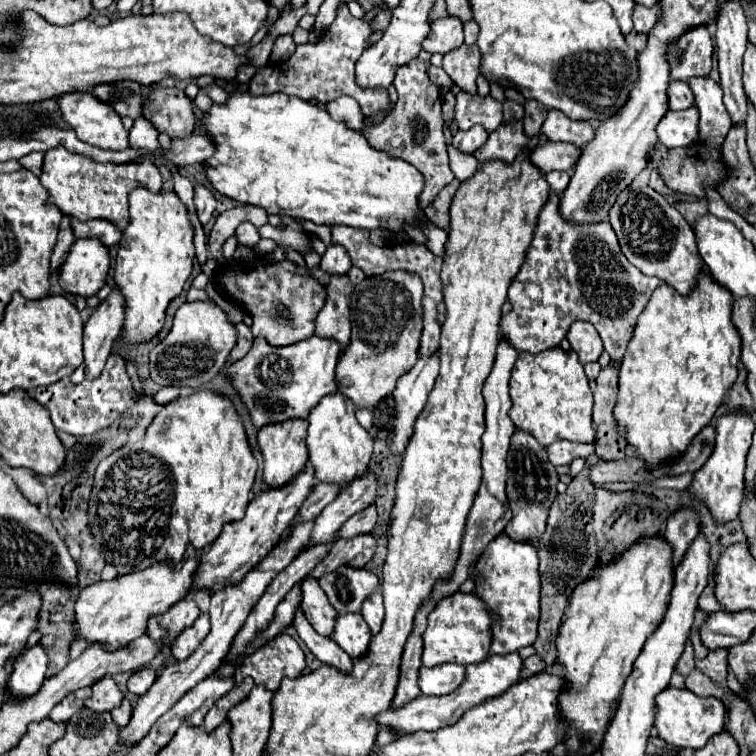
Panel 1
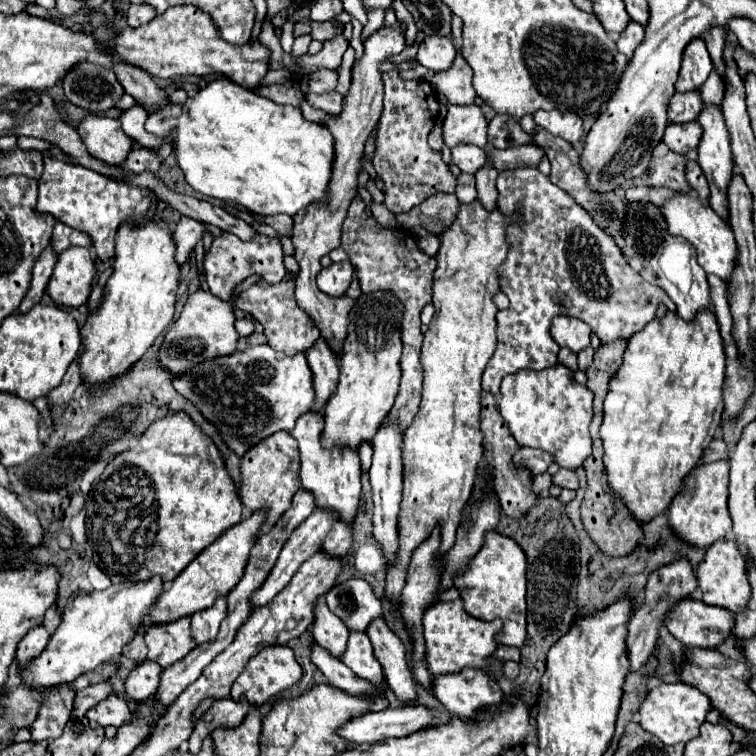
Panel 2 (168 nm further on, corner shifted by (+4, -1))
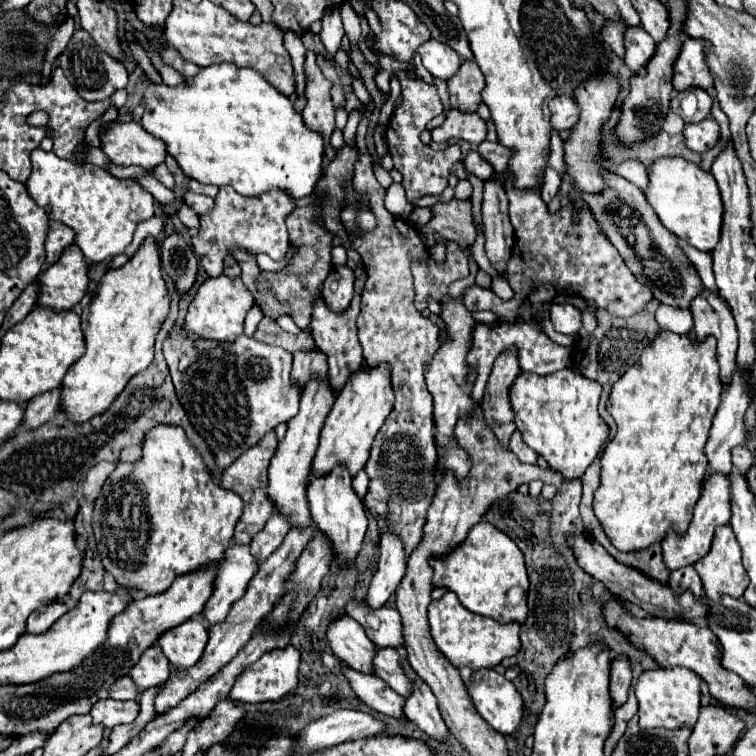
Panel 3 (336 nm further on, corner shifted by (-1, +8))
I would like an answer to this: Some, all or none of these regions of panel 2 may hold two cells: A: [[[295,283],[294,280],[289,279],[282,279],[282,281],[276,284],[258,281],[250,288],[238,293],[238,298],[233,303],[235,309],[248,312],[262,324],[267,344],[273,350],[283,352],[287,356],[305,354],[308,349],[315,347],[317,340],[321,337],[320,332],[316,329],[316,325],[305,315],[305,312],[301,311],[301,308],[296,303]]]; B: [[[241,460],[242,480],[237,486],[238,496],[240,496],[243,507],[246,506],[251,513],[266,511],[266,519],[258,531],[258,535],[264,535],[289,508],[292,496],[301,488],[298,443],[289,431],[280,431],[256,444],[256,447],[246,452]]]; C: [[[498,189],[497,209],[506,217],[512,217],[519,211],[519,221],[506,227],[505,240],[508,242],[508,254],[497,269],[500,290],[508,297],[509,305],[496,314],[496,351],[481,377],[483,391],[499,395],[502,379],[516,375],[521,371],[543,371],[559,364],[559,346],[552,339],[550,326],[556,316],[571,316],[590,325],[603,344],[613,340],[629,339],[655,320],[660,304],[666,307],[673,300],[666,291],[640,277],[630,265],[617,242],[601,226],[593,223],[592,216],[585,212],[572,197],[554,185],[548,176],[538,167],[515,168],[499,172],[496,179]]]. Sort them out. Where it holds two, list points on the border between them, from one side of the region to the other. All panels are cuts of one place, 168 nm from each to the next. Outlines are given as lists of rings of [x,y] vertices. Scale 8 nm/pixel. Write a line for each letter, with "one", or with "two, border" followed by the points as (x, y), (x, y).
A: one
B: one
C: one

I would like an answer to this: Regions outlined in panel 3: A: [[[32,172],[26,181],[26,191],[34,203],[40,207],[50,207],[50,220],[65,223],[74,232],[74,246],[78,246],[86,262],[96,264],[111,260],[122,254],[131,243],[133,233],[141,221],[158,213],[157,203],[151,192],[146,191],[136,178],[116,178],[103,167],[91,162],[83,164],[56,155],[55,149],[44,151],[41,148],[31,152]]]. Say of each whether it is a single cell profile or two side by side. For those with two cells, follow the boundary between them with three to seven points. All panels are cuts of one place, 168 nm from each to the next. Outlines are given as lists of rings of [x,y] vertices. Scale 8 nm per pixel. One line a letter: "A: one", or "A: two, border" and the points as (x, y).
A: one

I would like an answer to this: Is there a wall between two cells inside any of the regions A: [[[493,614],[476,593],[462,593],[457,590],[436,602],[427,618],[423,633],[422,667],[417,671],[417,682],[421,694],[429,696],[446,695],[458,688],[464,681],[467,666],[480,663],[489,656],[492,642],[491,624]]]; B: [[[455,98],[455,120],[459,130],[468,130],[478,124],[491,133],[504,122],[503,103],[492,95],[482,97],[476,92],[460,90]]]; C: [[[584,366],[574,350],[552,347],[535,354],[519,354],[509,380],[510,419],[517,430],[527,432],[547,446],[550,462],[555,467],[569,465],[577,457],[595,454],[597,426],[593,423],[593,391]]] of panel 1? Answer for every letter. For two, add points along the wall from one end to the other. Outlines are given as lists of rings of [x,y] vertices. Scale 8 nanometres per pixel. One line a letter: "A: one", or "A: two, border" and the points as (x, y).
A: two, border (422, 666), (436, 666), (451, 662), (465, 667)
B: one
C: two, border (595, 439), (591, 442), (558, 439), (547, 446)

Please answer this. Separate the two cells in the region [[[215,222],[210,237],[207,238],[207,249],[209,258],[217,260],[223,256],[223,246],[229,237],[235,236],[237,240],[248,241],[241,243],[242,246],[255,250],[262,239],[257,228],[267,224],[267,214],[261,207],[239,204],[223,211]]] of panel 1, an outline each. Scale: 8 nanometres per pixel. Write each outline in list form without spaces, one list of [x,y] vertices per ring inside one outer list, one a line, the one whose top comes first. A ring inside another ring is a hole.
[[[239,204],[232,209],[223,211],[214,223],[210,237],[207,238],[207,249],[209,258],[215,260],[223,256],[223,246],[229,237],[235,235],[237,227],[248,221],[253,223],[256,228],[267,224],[267,214],[258,206],[249,206],[249,204]]]
[[[248,221],[241,223],[234,233],[237,240],[248,241],[247,243],[241,244],[252,251],[255,250],[256,245],[259,243],[260,239],[262,239],[255,225]]]

